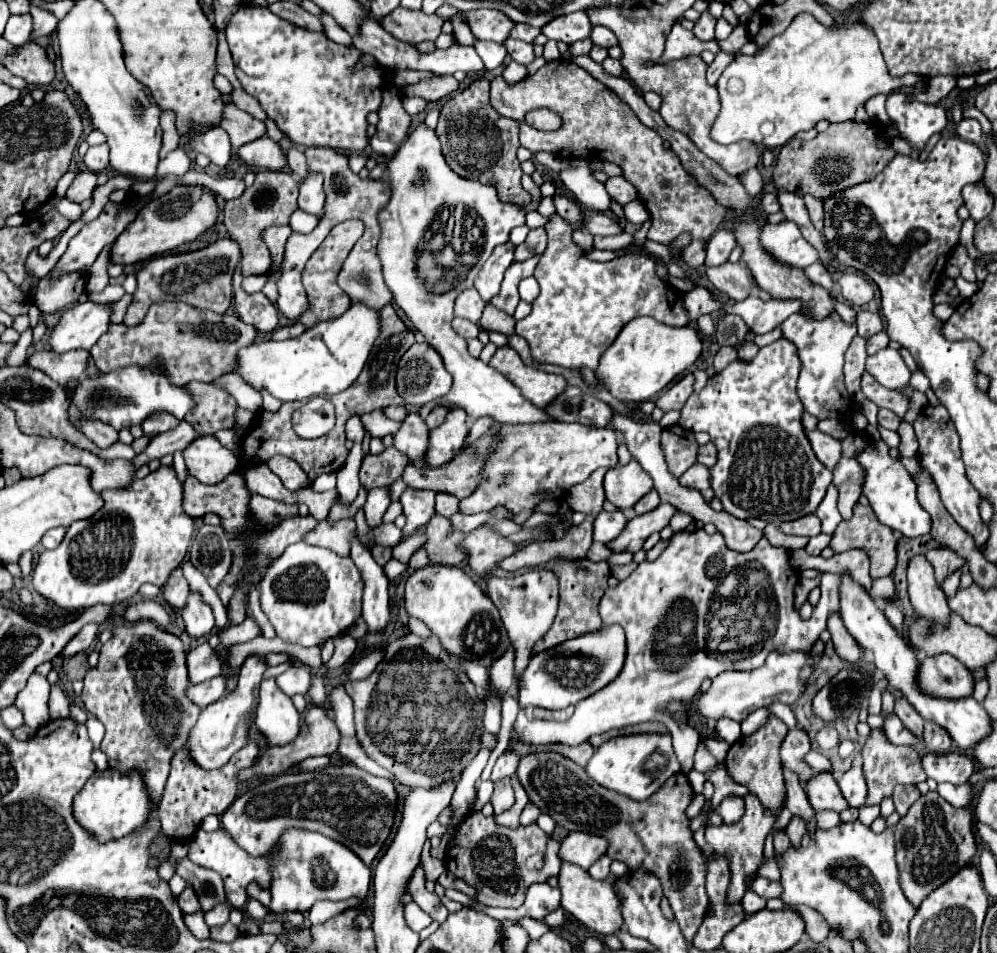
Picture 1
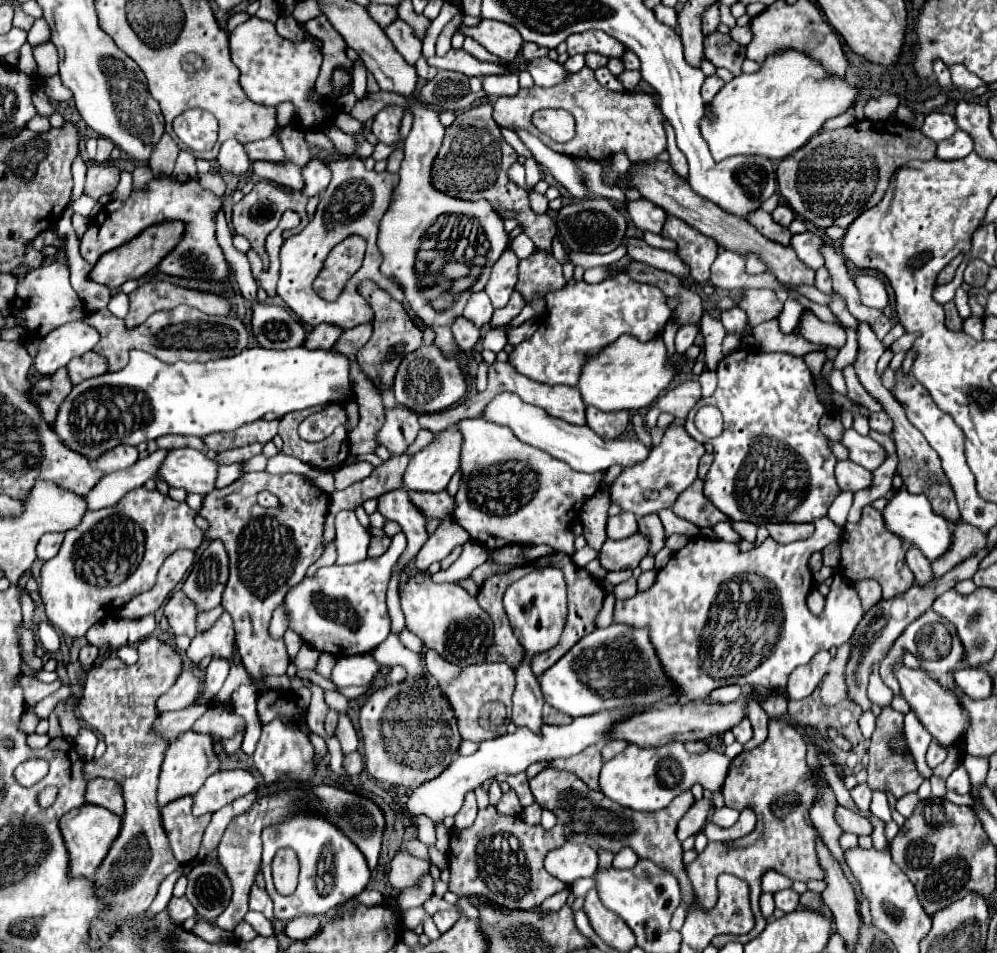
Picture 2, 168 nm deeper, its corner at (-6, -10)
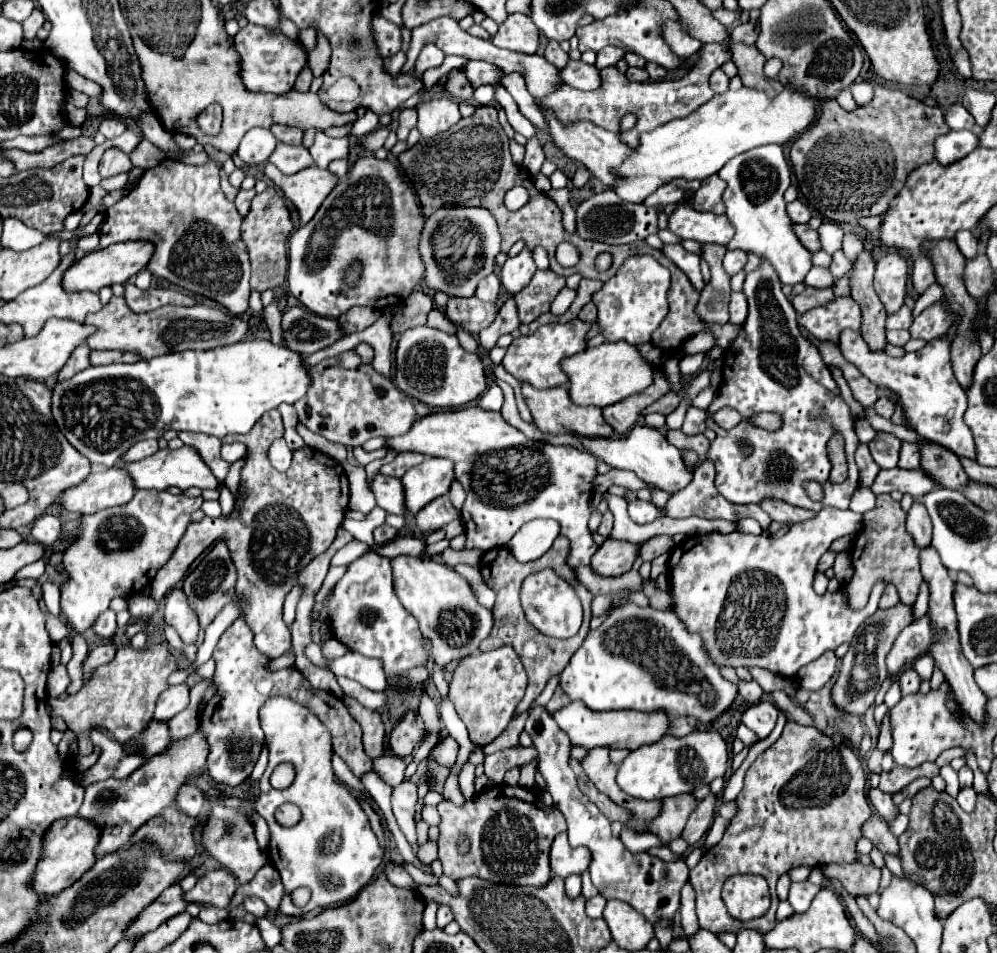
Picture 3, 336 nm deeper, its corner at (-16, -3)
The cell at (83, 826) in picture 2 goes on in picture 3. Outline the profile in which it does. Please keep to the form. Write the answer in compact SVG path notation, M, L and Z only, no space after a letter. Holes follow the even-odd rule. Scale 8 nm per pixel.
M80 815L54 821L44 835L44 851L36 867L34 889L46 895L60 895L64 889L76 883L84 875L84 871L92 869L92 865L98 861L96 857L96 841L100 841L98 831L100 831L100 825L92 825L92 821Z

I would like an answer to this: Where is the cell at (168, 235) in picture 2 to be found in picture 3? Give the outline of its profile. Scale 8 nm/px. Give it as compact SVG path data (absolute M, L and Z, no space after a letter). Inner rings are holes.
M126 241L126 243L116 243L110 245L106 249L98 249L92 251L88 255L84 255L82 259L78 259L66 273L64 273L64 289L66 291L98 291L106 285L114 285L114 283L126 283L130 277L134 277L138 271L146 269L152 255L154 255L154 245L150 241Z

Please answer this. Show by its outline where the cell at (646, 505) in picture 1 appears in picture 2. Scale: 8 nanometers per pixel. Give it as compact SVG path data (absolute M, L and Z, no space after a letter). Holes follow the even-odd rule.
M658 514L638 518L638 526L640 526L640 534L644 534L650 542L648 556L656 556L664 548L664 528Z

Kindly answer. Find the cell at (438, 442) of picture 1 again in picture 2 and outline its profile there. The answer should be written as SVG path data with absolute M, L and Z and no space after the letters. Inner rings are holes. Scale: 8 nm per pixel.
M448 428L438 434L424 450L410 458L410 464L404 472L406 490L414 492L442 492L446 490L450 478L458 470L462 436Z

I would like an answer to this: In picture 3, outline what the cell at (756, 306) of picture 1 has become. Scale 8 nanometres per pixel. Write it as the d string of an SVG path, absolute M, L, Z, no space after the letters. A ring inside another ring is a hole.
M844 329L844 333L840 333L840 351L846 361L854 363L876 385L884 385L900 395L906 411L904 417L910 421L916 433L952 449L960 457L976 461L976 443L972 431L962 419L966 411L966 393L952 373L948 339L928 341L920 351L892 359L886 353L872 353L860 333Z

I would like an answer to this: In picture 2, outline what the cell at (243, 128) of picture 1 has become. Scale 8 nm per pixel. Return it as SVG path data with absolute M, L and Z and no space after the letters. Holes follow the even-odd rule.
M270 136L266 140L256 140L256 142L252 142L252 148L246 148L246 150L254 162L256 160L266 160L266 162L274 162L274 164L286 162L282 146L278 144L276 136Z

